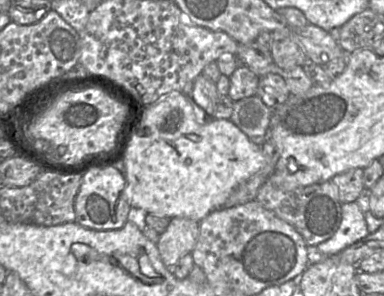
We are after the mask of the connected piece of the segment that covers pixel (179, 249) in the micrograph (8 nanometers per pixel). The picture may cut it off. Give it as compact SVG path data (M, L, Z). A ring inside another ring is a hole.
M175 217L156 244L161 260L167 268L174 266L181 257L190 254L199 237L200 222Z

